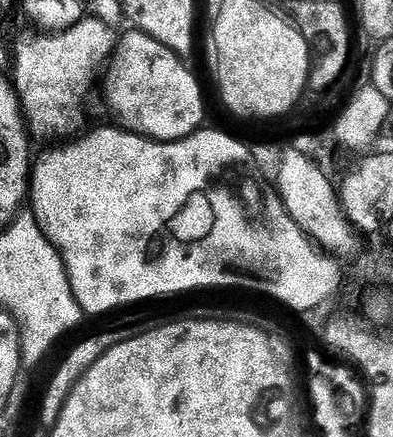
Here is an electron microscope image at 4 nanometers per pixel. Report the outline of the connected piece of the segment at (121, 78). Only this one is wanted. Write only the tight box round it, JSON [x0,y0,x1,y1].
[107,29,207,143]

